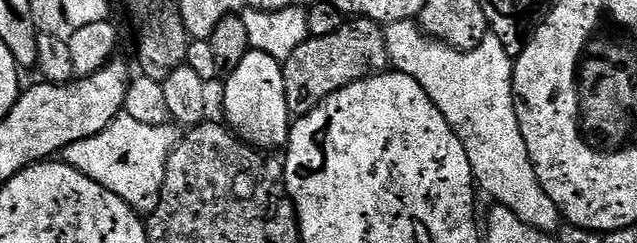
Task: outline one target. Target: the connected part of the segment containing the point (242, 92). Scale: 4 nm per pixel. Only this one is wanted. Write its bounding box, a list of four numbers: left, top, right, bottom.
[223,50,290,150]

